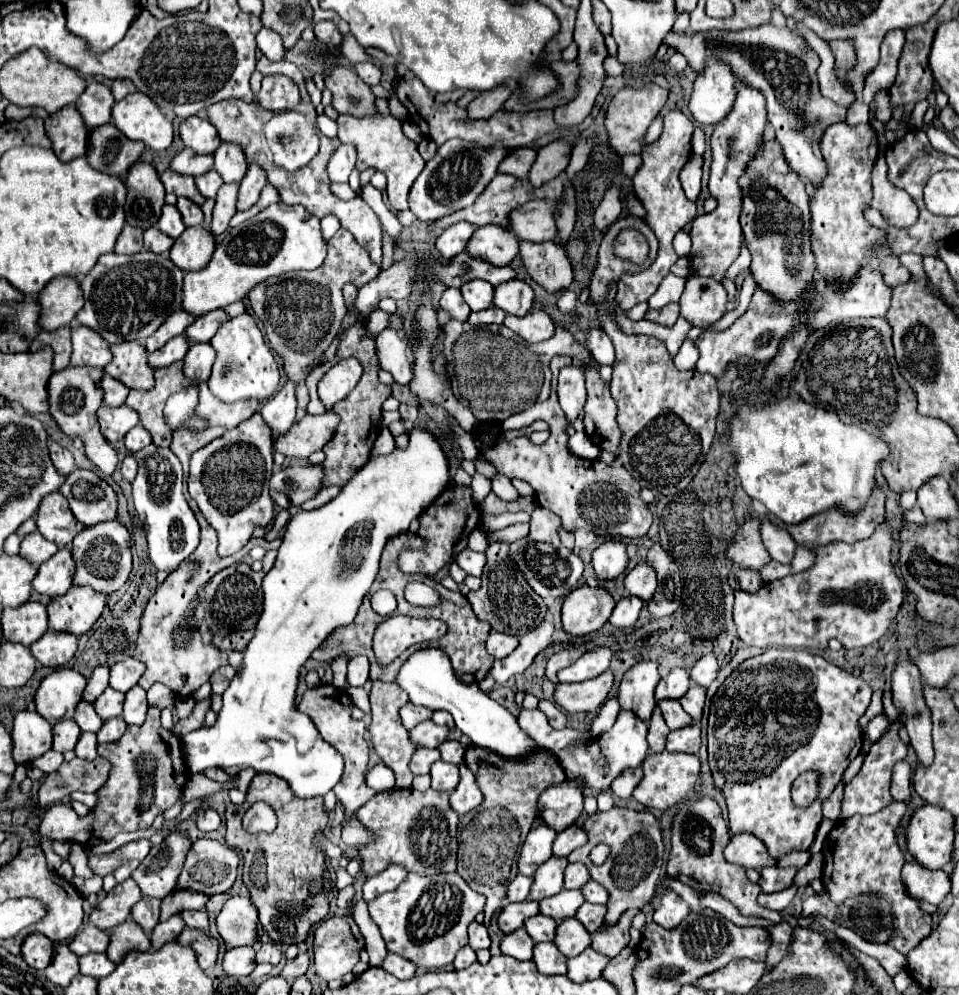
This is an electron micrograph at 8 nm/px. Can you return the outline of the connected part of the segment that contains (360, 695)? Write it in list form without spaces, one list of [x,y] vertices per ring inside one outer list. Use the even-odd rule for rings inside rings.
[[[350,686],[346,692],[352,698],[352,704],[364,712],[364,722],[368,724],[370,722],[370,700],[368,700],[368,694],[364,692],[364,688],[352,688]]]

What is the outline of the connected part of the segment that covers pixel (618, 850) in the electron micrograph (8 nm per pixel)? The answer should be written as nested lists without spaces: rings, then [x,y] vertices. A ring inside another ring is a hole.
[[[614,806],[608,812],[596,812],[588,816],[582,822],[582,830],[588,834],[588,842],[574,850],[568,856],[568,862],[582,862],[592,880],[602,884],[608,890],[608,912],[604,918],[602,928],[608,928],[620,920],[620,916],[630,910],[630,908],[644,908],[646,904],[652,902],[654,898],[654,888],[660,880],[660,870],[662,870],[662,856],[664,856],[664,842],[662,842],[662,826],[660,820],[648,812],[648,810],[632,810],[632,808],[618,808]],[[598,844],[606,844],[612,848],[608,860],[602,866],[594,866],[588,858],[590,850]]]

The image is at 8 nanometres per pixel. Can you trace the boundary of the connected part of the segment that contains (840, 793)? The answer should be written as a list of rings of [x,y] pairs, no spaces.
[[[836,784],[834,792],[824,800],[824,806],[822,806],[822,816],[824,816],[826,820],[836,822],[836,820],[840,818],[842,798],[844,798],[844,784]]]

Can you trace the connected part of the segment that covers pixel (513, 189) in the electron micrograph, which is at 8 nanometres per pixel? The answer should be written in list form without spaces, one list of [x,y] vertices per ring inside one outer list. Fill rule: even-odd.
[[[496,174],[496,178],[492,178],[492,182],[488,182],[488,186],[484,188],[484,194],[480,194],[480,198],[476,198],[476,202],[464,210],[458,210],[456,214],[450,214],[448,218],[440,218],[436,222],[430,224],[430,230],[444,230],[456,222],[470,222],[474,226],[486,226],[486,224],[496,224],[496,226],[508,226],[508,214],[510,210],[514,210],[516,206],[522,206],[526,204],[528,200],[534,200],[534,198],[558,198],[562,194],[562,178],[554,178],[550,180],[548,184],[544,184],[542,188],[532,188],[528,180],[520,180],[520,178],[514,178],[514,176],[508,176],[508,174]]]

